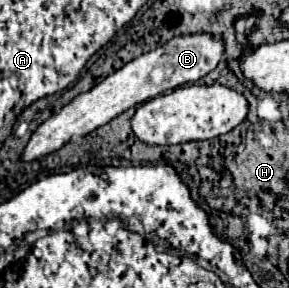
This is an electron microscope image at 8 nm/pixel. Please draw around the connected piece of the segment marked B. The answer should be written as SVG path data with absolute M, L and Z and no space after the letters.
M201 32L201 34L183 34L183 36L171 38L167 44L131 60L121 70L113 72L111 76L107 76L105 80L95 84L89 92L79 94L75 100L71 100L67 106L63 106L57 114L53 114L49 120L45 120L33 132L29 144L23 152L23 160L31 162L35 158L51 154L51 152L59 150L69 138L85 136L85 134L97 130L99 126L107 124L109 120L113 120L115 116L119 116L121 112L125 112L131 106L143 104L147 100L163 94L165 90L173 90L187 82L189 84L197 82L199 78L203 78L205 74L209 74L211 70L217 68L223 54L225 54L225 40L215 38L213 34Z

